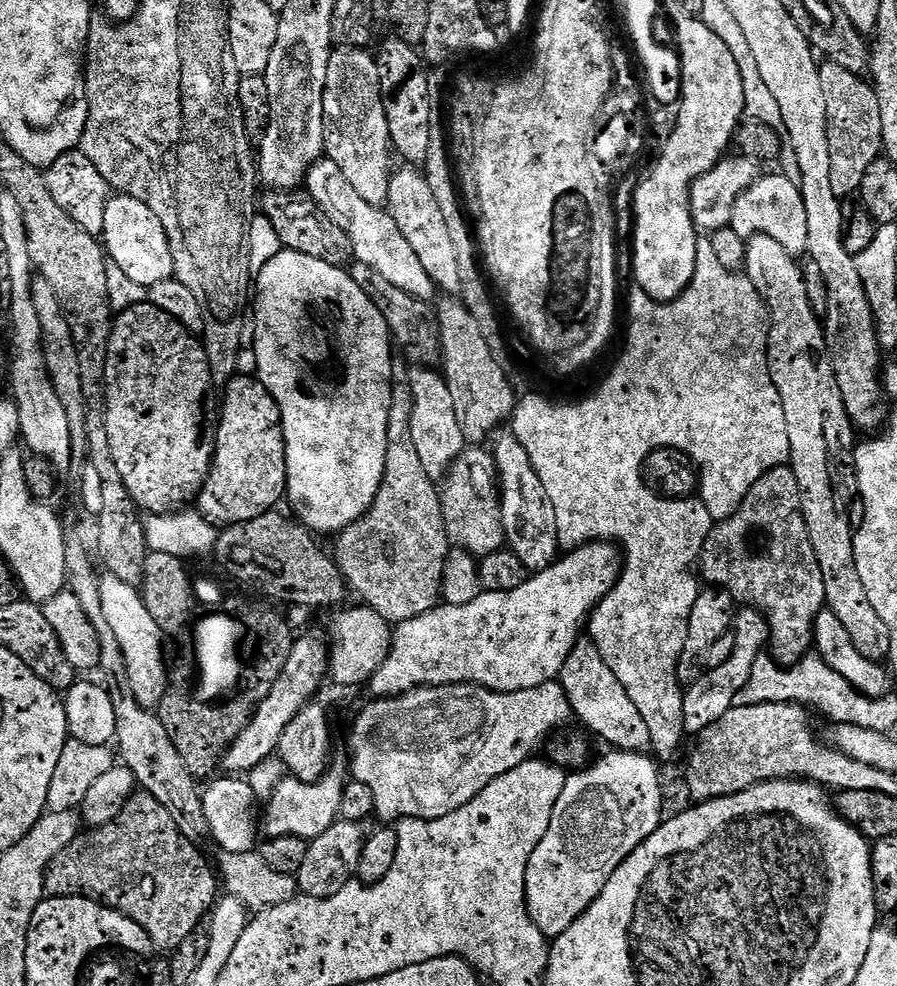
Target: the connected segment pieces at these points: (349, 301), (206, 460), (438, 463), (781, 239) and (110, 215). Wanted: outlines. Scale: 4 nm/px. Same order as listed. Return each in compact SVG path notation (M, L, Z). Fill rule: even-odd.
M282 250L274 258L270 258L270 262L266 262L261 266L258 275L254 280L254 312L256 308L256 369L255 375L264 383L266 390L270 390L270 394L274 398L274 402L280 411L282 418L282 426L284 427L284 441L286 442L286 458L288 459L288 491L286 493L287 503L292 503L292 508L296 511L295 519L303 524L309 532L313 534L321 534L320 532L332 532L331 534L339 534L346 526L350 526L358 518L362 518L371 510L372 503L376 500L376 496L380 492L380 487L384 484L384 471L386 470L386 450L388 449L387 430L390 422L390 406L392 405L392 361L394 353L394 341L389 333L386 322L382 318L380 311L374 306L374 302L370 302L370 298L366 298L364 291L358 286L358 282L352 280L351 275L344 268L336 268L332 264L322 262L318 258L310 258L306 254L298 254L297 252L289 252Z
M147 302L134 304L115 317L108 353L106 354L106 374L104 375L104 421L106 422L106 438L110 438L110 454L114 454L114 466L118 466L118 474L122 474L122 482L126 482L126 490L130 490L130 498L141 513L153 516L165 516L171 512L183 512L188 504L199 497L202 486L208 477L212 465L212 455L216 452L216 438L212 431L213 421L208 421L208 395L214 391L212 371L208 361L208 351L193 333L175 320L166 310L158 310L158 306Z
M424 366L411 373L410 434L414 434L414 447L418 449L422 466L426 466L426 476L440 482L447 477L449 467L464 453L466 441L458 422L458 414L454 414L454 398L450 395L450 386L439 371L432 371L436 370Z
M780 172L759 177L738 198L732 211L730 227L745 238L774 238L774 242L779 242L791 256L803 257L808 250L810 226L806 222L806 202L800 193L799 183Z
M116 194L109 199L106 206L106 218L102 243L109 261L117 264L130 280L150 289L158 282L173 279L176 263L170 250L170 242L162 222L141 200L132 196Z

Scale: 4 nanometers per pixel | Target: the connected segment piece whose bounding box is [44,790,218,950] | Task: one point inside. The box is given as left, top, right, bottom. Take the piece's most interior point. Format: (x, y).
(141, 865)

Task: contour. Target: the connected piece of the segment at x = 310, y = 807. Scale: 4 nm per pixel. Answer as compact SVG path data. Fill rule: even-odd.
M336 766L329 767L317 784L304 784L295 778L284 779L263 809L263 835L297 836L309 842L317 840L331 824L336 823L339 817L345 783L346 776L343 776Z

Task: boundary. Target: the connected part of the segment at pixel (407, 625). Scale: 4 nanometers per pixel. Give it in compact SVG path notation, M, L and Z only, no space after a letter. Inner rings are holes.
M615 543L584 544L561 555L545 572L529 575L525 583L514 590L484 590L462 606L441 603L418 618L395 625L392 649L370 681L371 695L376 698L400 696L411 688L429 688L439 684L480 684L491 692L517 692L553 683L559 677L570 650L581 639L592 611L620 581L621 571L622 552Z

